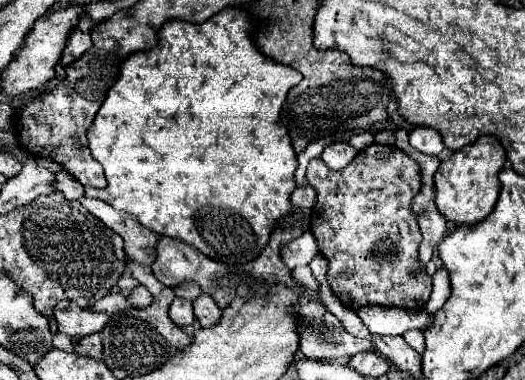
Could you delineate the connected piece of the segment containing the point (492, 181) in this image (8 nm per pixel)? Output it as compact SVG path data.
M481 136L473 146L453 152L441 162L435 176L437 210L457 226L473 226L485 220L499 196L499 172L505 166L505 150L493 136Z

